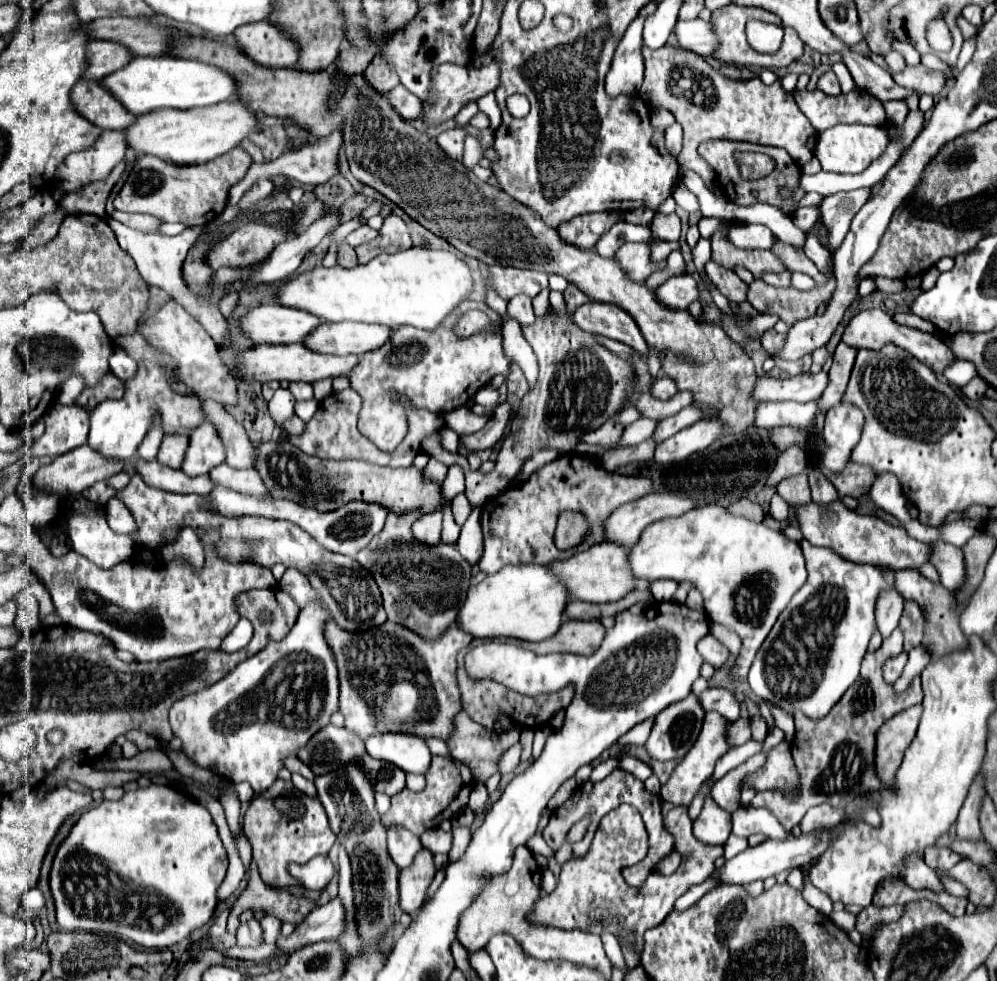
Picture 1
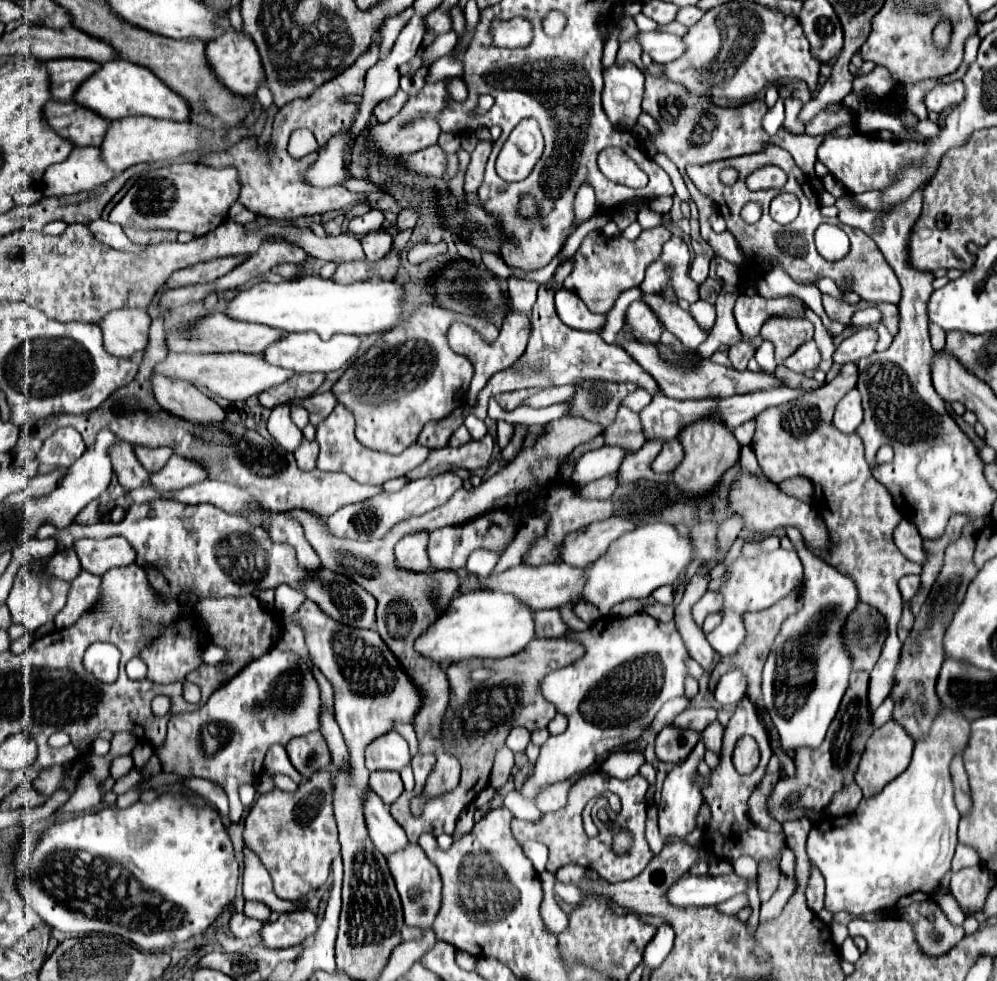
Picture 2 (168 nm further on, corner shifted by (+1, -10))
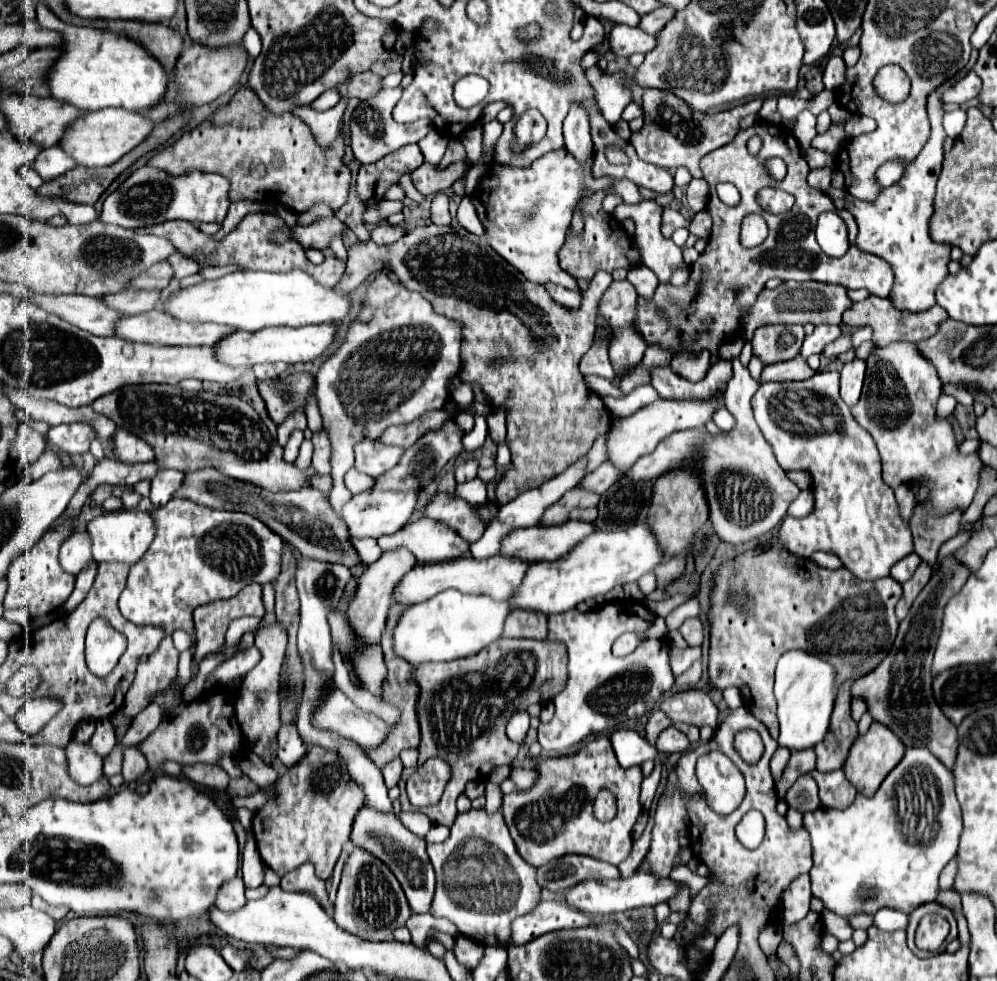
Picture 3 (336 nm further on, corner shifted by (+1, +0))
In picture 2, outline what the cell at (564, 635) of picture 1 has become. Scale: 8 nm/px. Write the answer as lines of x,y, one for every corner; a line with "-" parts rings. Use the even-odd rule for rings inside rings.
565,636
563,638
537,638
525,650
521,650
519,654
515,654
511,658
483,660
481,664
477,662
477,658
475,660
471,658
471,660
453,662
447,666
447,676
449,676
449,684
451,684
451,700
449,700
449,708
447,708
447,720
445,720
443,736
445,736
445,744
449,746
449,750
461,762
461,768
463,768
461,780
459,780
457,788
453,788
449,794
441,794
441,796
431,798
425,804
421,816
415,816
411,812
410,800
412,796
423,794
423,786
427,784
427,778
429,778
431,770
435,768
435,756
427,754
427,756
415,756
413,758
411,768
415,772
415,782
417,782
415,790
411,794
404,790
399,800
391,804
391,816
407,832
407,838
411,844
417,844
417,840
423,832
441,834
445,830
445,834
449,834
449,836
453,834
459,814
489,784
489,774
491,774
495,750
499,744
505,742
511,728
523,726
527,730
539,730
539,728
547,728
547,724
553,720
555,706
545,702
537,694
535,680
541,680
543,672
551,672
555,668
569,666
571,662
579,660
583,656
583,652
585,652
583,644
569,640
-
471,666
491,666
491,668
499,670
499,674
493,680
489,680
487,684
471,686
471,680
469,680

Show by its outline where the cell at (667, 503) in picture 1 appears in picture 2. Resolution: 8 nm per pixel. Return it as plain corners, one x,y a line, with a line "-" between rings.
611,516
607,520
589,524
587,528
581,528
579,532
573,532
565,538
561,546
561,560
571,566
587,568
607,552
611,542
615,542
625,532
631,532
633,528
635,524
621,516

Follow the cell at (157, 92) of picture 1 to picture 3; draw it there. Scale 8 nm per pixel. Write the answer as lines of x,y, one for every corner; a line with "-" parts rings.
41,2
37,4
37,22
63,38
59,46
63,58
59,58
59,64
55,62
55,70
51,70
51,98
71,102
83,112
123,108
139,114
163,98
167,90
167,72
157,58
151,58
151,54
139,46
139,42
131,42
131,38
123,38
123,34
111,34
111,30
65,24

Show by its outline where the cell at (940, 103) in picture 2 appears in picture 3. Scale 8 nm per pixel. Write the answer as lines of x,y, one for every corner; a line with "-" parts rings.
971,70
971,74
967,74
951,90
947,90
943,94
943,102
963,104
963,102
969,102
969,100
977,98
979,96
979,90
981,90
981,78

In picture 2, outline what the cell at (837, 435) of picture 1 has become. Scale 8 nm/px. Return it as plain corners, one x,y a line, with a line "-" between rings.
857,388
847,392
847,396
837,404
833,426
843,434
853,434
859,424
863,422
863,408
861,408
861,396

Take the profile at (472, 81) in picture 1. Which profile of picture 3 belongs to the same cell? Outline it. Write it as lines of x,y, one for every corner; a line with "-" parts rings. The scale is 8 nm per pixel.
387,88
387,90
381,90
379,94
375,94
375,98
367,98
367,102
359,102
359,106
355,108
355,112
351,116
351,124
349,124
349,136
351,136
353,156
359,164
377,162
383,156
399,150
405,144
419,142
433,128
433,124
429,120
413,122
413,124
395,122
393,116
391,116
391,110
393,110
393,106
397,104
399,98
401,98
399,88

